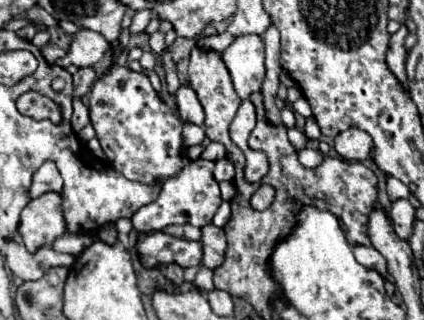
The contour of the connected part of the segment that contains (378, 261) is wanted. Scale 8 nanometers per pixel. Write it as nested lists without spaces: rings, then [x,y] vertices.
[[[357,244],[357,246],[353,246],[353,254],[355,254],[359,264],[363,264],[367,268],[375,268],[377,272],[381,272],[381,276],[385,276],[389,280],[385,258],[371,244]]]

